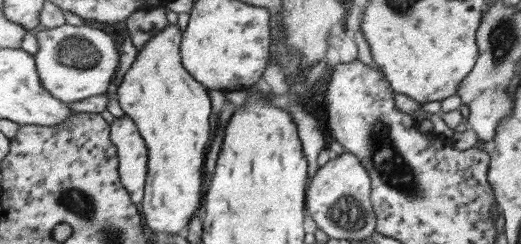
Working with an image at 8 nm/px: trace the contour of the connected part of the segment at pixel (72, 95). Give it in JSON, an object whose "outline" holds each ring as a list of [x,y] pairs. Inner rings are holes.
{"outline":[[[68,23],[57,26],[56,28],[40,30],[35,35],[37,51],[33,55],[35,69],[40,84],[49,92],[56,100],[64,103],[73,103],[79,100],[87,99],[106,93],[106,88],[111,82],[115,82],[117,77],[117,66],[119,56],[116,49],[115,40],[101,29],[88,25],[73,26]]]}

